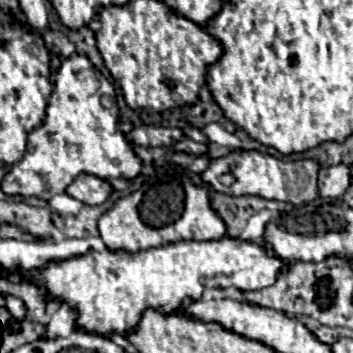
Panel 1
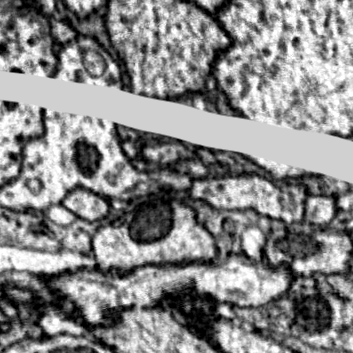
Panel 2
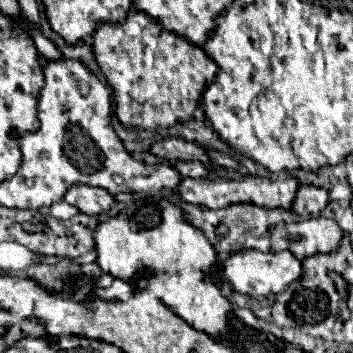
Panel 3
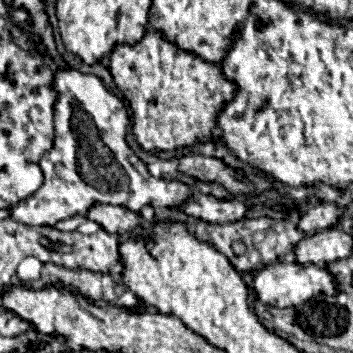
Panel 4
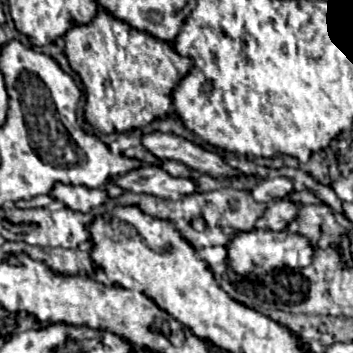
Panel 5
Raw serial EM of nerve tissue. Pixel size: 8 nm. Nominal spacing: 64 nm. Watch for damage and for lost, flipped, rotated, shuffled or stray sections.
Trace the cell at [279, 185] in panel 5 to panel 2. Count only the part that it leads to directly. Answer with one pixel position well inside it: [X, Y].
[320, 210]

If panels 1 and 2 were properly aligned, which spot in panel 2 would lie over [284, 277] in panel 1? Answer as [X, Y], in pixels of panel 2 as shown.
[273, 298]

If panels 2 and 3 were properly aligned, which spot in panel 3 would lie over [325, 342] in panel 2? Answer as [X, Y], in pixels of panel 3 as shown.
[324, 334]

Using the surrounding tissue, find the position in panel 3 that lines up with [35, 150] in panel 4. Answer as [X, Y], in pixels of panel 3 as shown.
[17, 133]

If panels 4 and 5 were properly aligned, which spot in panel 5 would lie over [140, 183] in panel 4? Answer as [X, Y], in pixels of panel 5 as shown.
[98, 160]

